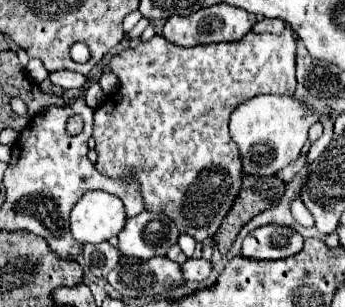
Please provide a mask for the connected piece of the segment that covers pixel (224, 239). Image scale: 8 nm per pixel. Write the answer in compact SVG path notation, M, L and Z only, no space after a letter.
M243 176L241 192L229 210L229 216L217 230L215 244L221 254L227 254L233 246L239 230L259 212L275 206L285 192L285 182L275 176Z

